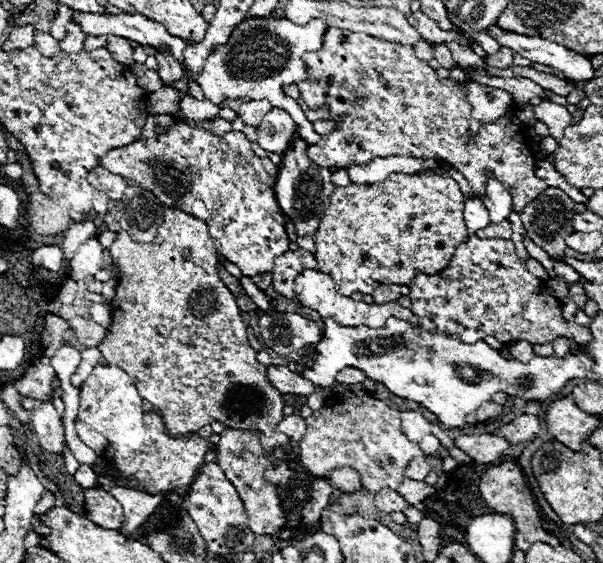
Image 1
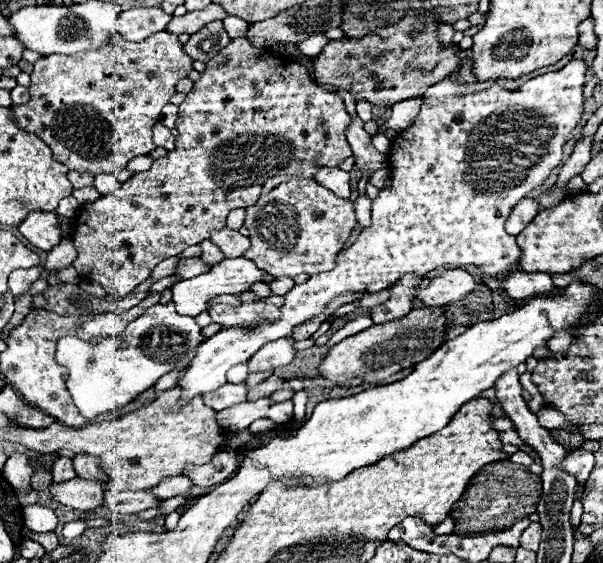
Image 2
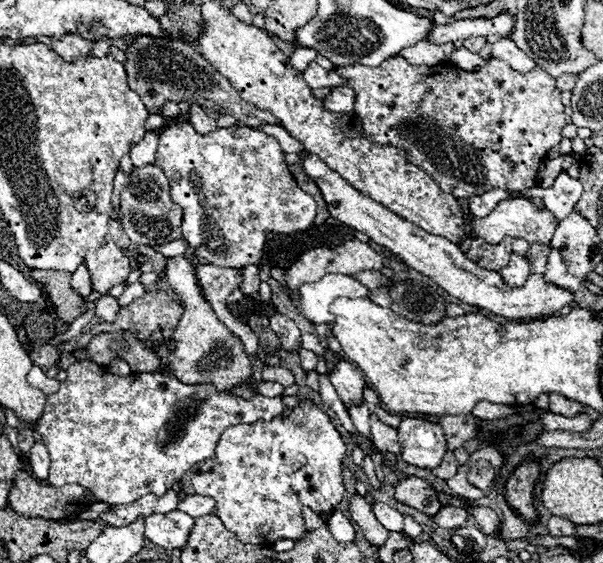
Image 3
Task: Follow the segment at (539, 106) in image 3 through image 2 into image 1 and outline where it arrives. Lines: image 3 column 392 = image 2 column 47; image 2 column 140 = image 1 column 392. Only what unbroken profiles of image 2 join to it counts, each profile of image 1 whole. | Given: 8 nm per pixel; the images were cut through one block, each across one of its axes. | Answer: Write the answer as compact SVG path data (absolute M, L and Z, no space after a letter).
M328 28L324 32L324 42L318 52L306 52L304 64L308 78L298 82L298 90L302 100L312 110L326 108L330 118L338 122L338 128L326 134L318 144L308 144L306 154L312 162L322 168L348 168L352 164L368 164L376 156L410 156L410 158L434 158L438 162L450 162L472 186L474 194L484 194L486 174L492 172L502 186L510 192L514 200L514 212L522 212L536 196L540 196L548 182L534 176L534 150L530 148L530 130L524 122L520 122L514 112L500 118L496 124L484 124L480 128L474 144L468 140L468 124L470 124L470 104L464 100L466 84L458 84L452 78L440 82L436 78L436 70L428 66L428 62L418 60L410 46L398 42L378 40L366 34L348 32L342 28Z

